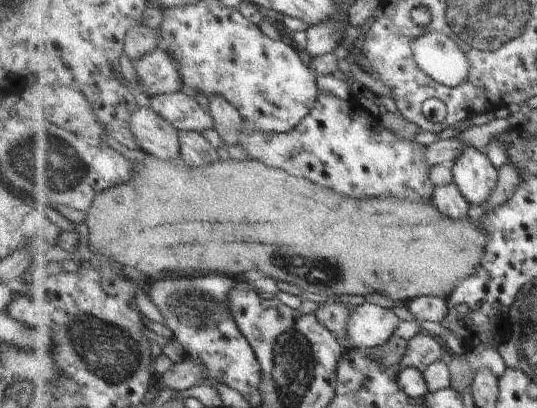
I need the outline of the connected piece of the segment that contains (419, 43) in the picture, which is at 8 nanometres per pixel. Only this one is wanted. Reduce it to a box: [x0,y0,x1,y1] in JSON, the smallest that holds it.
[412,32,472,87]

